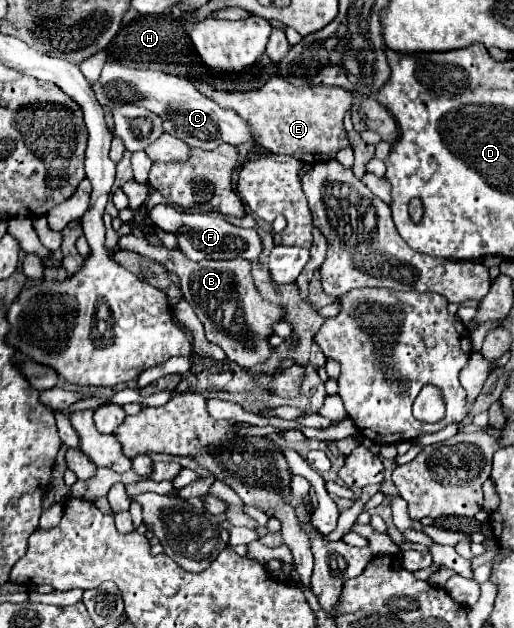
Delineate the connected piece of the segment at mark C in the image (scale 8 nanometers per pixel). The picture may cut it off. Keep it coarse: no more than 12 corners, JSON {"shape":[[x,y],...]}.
{"shape":[[106,62],[106,108],[138,104],[192,148],[254,142],[242,116],[158,70]]}

